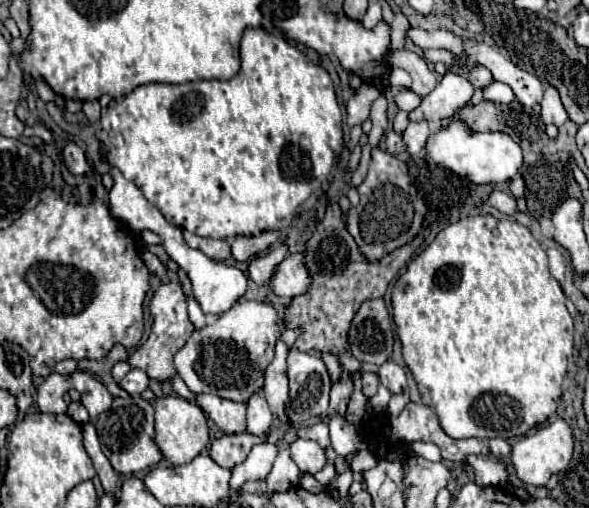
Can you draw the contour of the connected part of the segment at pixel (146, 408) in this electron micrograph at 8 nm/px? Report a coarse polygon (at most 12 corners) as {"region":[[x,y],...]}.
{"region":[[114,399],[98,417],[102,453],[118,475],[158,465],[154,407]]}

